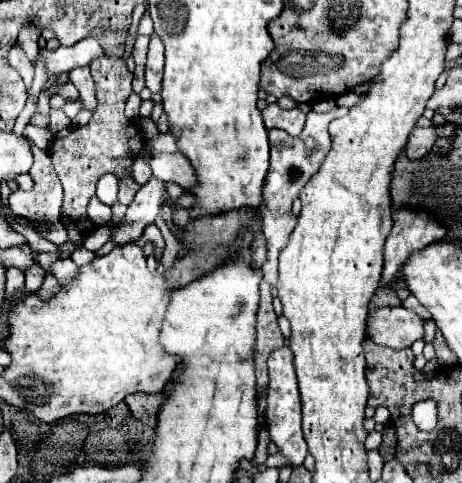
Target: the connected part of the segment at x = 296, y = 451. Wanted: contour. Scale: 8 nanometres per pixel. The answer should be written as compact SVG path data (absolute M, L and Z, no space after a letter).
M282 347L278 351L274 351L268 359L268 375L270 375L270 383L268 383L268 407L266 407L266 427L270 433L270 439L278 445L278 451L290 461L290 465L302 465L306 455L308 455L308 447L302 435L302 413L300 413L300 391L298 391L298 379L296 379L296 371L294 371L294 355L290 351L290 347Z

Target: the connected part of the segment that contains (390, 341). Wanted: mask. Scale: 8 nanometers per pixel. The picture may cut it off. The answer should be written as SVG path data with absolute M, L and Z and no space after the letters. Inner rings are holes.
M382 307L370 311L366 319L366 337L376 345L406 349L416 339L422 339L424 323L420 317L404 307Z

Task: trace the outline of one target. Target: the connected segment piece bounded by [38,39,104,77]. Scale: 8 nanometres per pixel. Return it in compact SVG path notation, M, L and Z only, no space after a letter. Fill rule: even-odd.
M84 39L72 47L58 47L54 51L40 49L38 57L44 59L48 77L52 77L52 75L68 73L74 67L88 65L92 59L96 59L96 55L102 55L102 53L104 53L102 47L98 47L94 39Z

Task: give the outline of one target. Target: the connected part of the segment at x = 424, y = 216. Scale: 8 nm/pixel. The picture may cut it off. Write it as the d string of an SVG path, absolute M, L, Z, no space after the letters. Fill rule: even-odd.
M402 207L394 211L394 227L384 249L382 283L390 283L412 251L424 249L432 241L446 237L446 227L428 211Z

